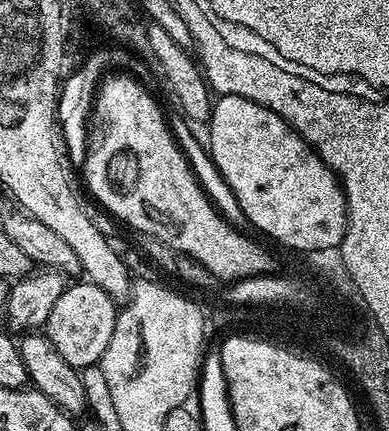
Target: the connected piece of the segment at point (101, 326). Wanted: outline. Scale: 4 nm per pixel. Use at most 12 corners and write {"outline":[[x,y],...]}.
{"outline":[[73,282],[43,334],[63,362],[94,367],[115,330],[115,301]]}

